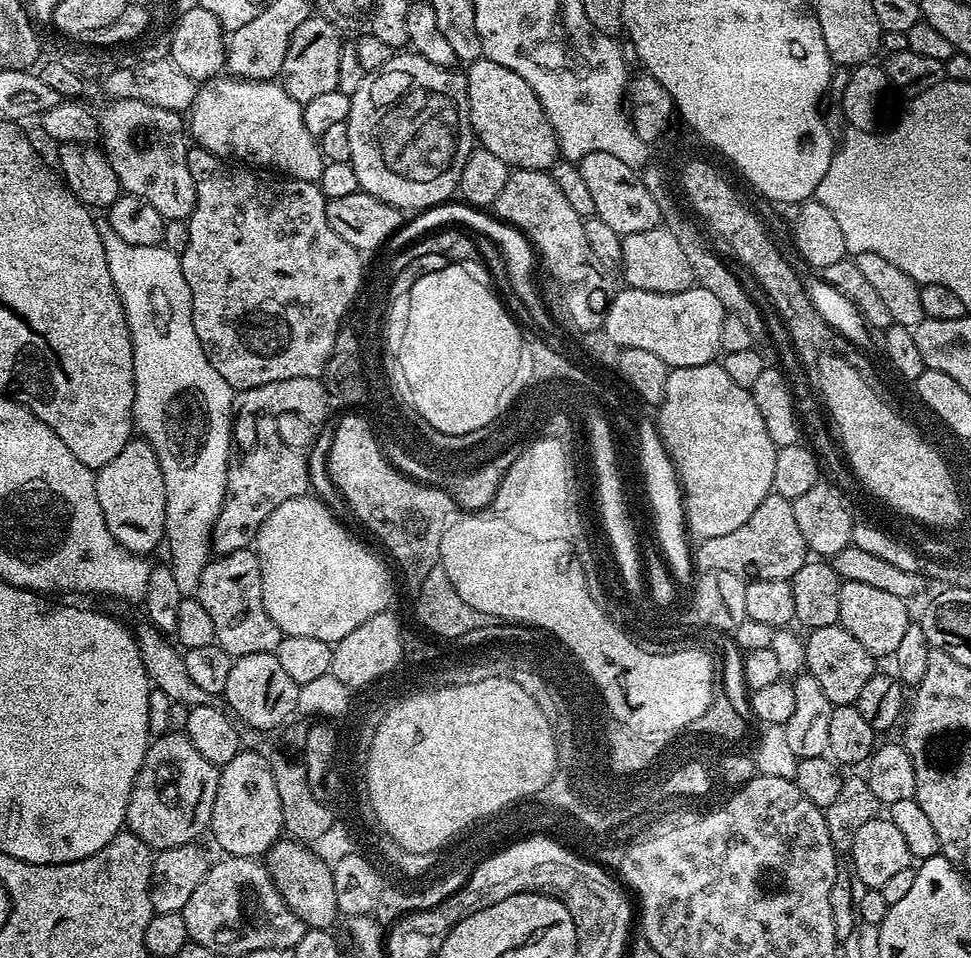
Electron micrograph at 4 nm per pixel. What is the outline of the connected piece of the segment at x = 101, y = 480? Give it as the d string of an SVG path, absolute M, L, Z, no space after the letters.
M133 438L118 454L118 458L110 458L106 466L96 472L96 497L98 506L102 506L102 514L106 518L106 526L110 534L114 534L114 542L135 556L147 557L156 547L166 540L166 482L162 478L162 466L158 466L158 458L152 445L143 438Z

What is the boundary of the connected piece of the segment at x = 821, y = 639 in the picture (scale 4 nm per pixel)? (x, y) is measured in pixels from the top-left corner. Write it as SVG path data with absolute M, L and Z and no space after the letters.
M839 623L811 629L803 643L807 675L818 678L818 686L822 686L826 698L830 698L833 706L855 705L862 686L877 671L877 657L871 656L866 646L862 646L862 642L858 642L854 634L841 628Z

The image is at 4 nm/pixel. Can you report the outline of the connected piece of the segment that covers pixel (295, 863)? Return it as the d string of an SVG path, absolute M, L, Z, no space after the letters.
M281 838L268 849L266 853L266 867L269 874L272 875L272 881L278 890L278 894L282 894L286 906L298 916L300 921L308 928L322 928L328 930L333 927L331 924L335 922L336 918L338 919L332 870L327 863L324 865L308 848L311 847L305 846L295 839Z

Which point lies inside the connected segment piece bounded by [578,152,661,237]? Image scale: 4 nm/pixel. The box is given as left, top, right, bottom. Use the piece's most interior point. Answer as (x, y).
(621, 200)

